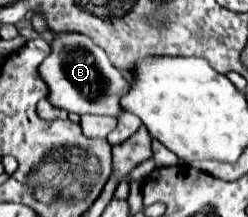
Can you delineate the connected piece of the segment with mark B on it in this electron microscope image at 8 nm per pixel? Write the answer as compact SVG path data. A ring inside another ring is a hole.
M64 33L54 35L52 53L40 65L40 75L50 87L48 99L66 109L68 113L92 113L92 115L112 115L118 117L124 113L120 105L120 97L130 89L130 79L124 77L106 57L106 53L92 43L92 39L80 33Z

